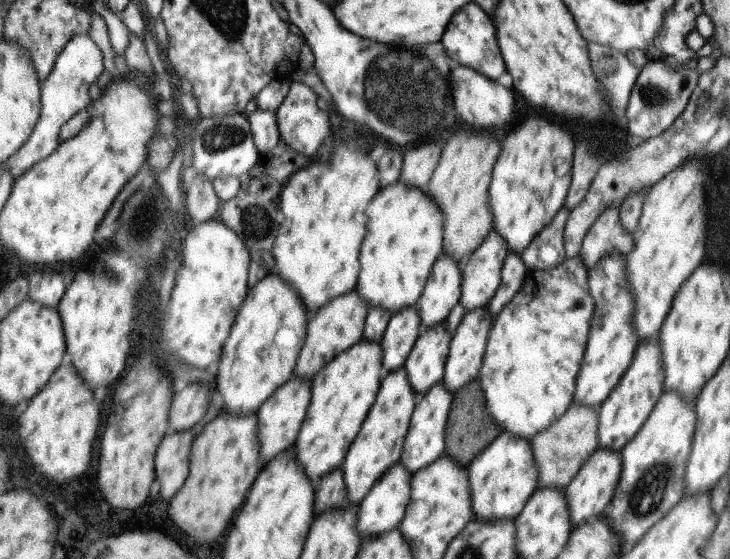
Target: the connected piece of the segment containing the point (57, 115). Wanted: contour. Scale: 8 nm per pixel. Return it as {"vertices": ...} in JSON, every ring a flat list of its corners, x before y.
{"vertices":[[81,32,63,49,58,56,49,78,42,82,42,114,30,139,7,161,7,168,15,178,21,178,37,162,51,156,62,142,59,142,61,128,74,116,90,108,93,103,89,88,98,82,103,74,103,50,87,32]]}

